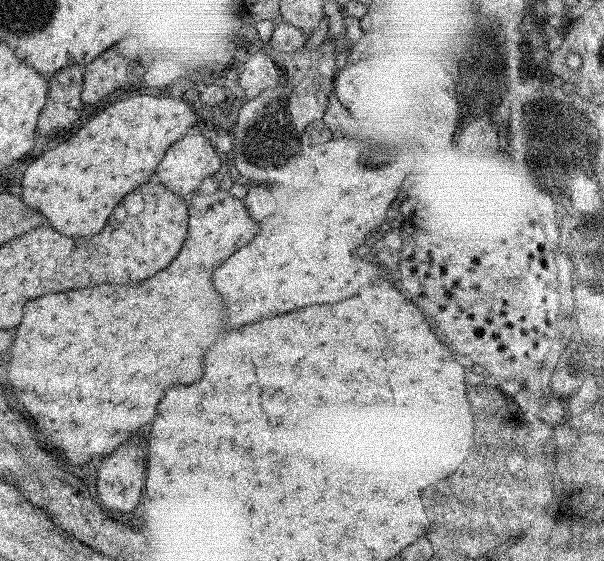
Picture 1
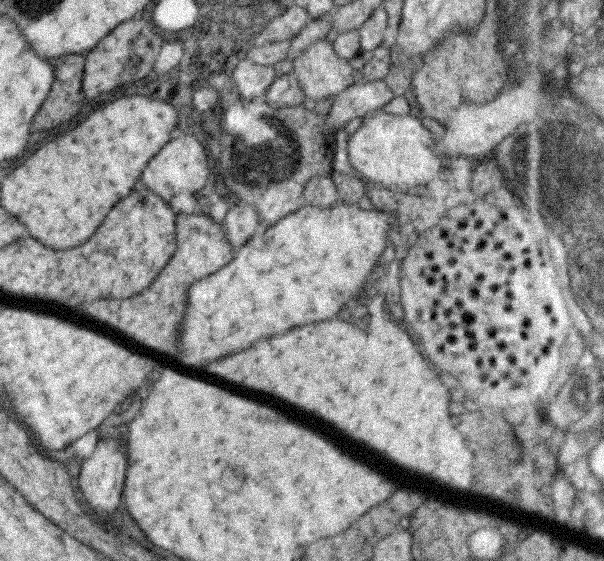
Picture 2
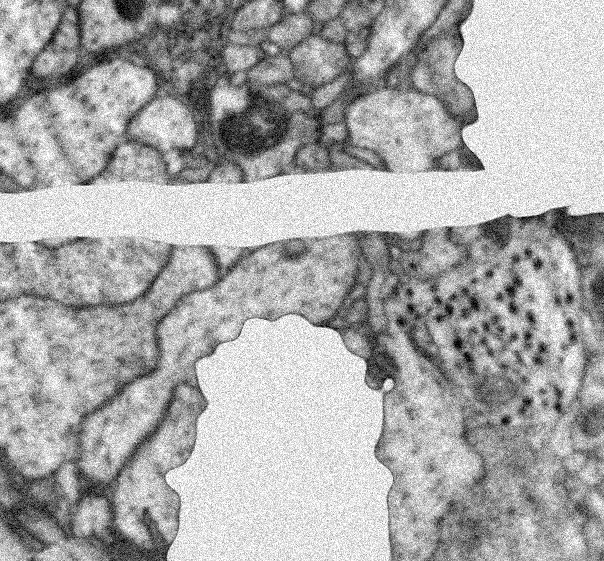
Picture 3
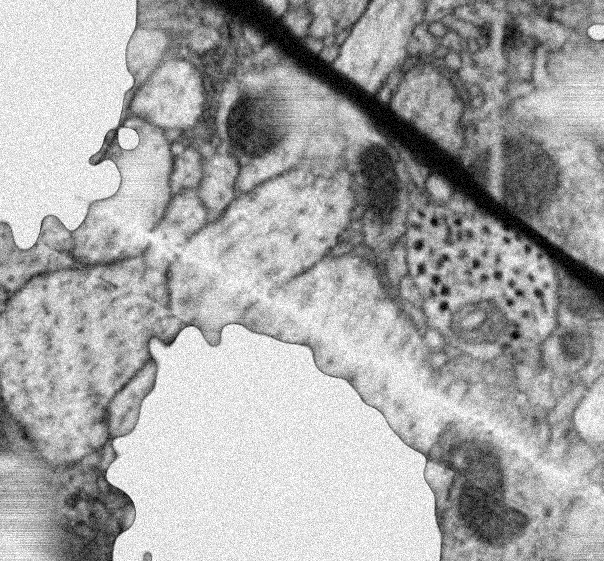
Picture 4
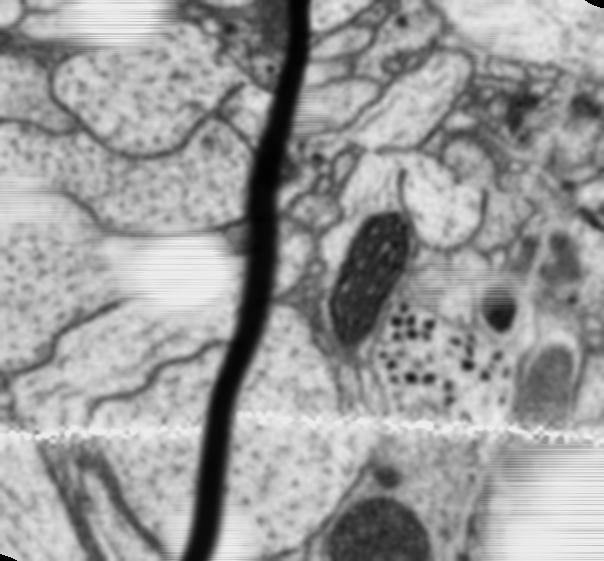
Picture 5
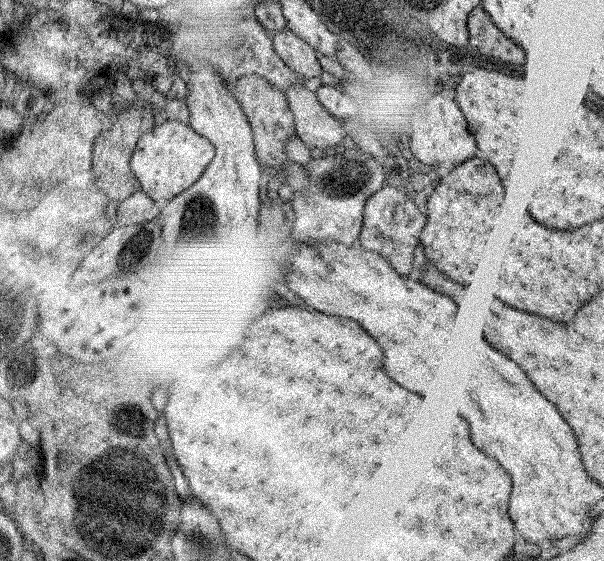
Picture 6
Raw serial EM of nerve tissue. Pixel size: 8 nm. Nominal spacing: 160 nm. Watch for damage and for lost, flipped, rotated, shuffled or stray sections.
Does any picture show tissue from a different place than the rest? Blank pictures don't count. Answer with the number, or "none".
none

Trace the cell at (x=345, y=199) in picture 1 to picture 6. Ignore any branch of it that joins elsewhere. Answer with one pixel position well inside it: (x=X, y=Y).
(x=422, y=348)

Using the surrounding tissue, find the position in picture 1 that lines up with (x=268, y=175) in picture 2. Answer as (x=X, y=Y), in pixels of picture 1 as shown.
(x=278, y=165)

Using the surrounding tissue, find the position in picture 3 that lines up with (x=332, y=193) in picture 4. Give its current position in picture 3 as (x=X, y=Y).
(x=316, y=278)

